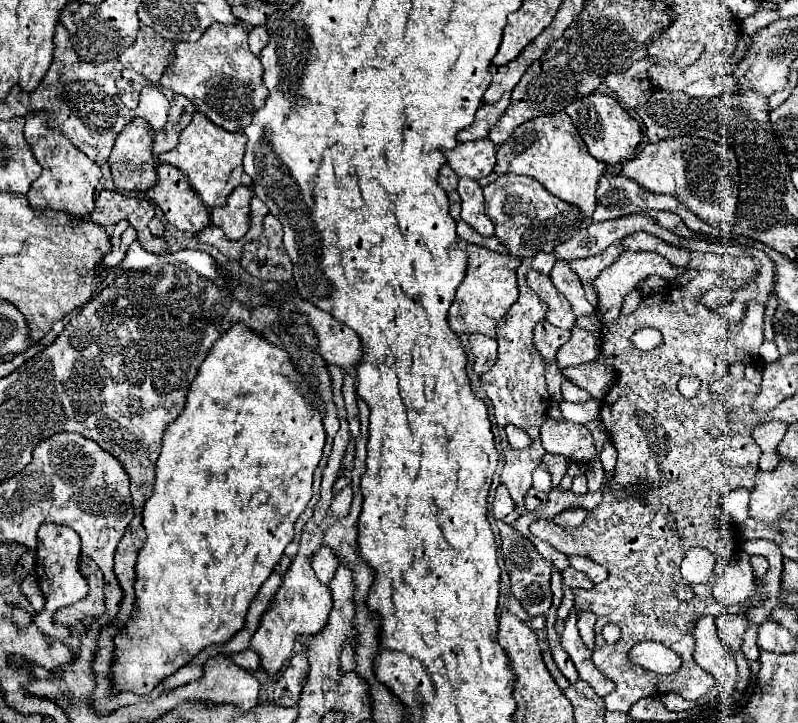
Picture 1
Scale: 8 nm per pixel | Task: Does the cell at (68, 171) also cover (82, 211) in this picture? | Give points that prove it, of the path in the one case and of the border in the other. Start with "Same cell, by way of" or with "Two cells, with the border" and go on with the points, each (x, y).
Same cell, by way of (78, 187)

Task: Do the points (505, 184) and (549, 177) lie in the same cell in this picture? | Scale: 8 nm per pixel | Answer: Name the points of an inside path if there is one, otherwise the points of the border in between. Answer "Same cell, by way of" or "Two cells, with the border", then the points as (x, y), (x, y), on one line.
Two cells, with the border (500, 175), (517, 173), (518, 175), (527, 175), (537, 179), (539, 184), (544, 186), (552, 195), (577, 205), (581, 209), (583, 218), (586, 220)

